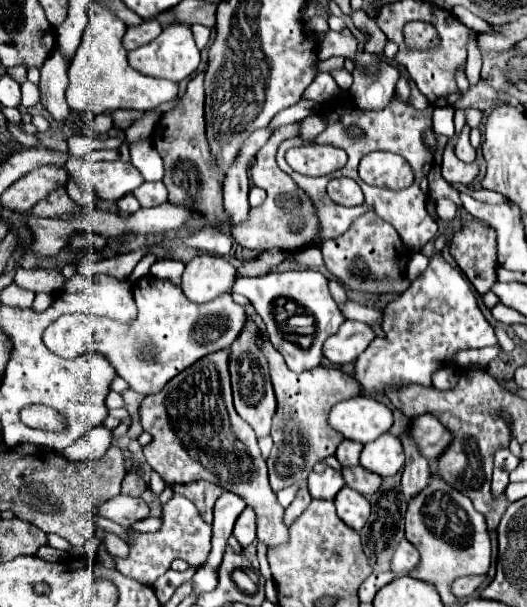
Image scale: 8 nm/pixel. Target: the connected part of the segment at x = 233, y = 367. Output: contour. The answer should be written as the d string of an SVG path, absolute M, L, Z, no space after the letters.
M247 317L247 323L239 333L239 339L231 343L229 373L231 373L233 401L235 401L237 413L241 415L241 419L245 419L253 427L257 437L265 437L271 431L271 421L273 421L277 403L275 403L275 391L271 387L271 375L267 371L267 357L263 355L263 351L259 351L259 343L255 343L255 331L259 331L259 327L251 317Z

